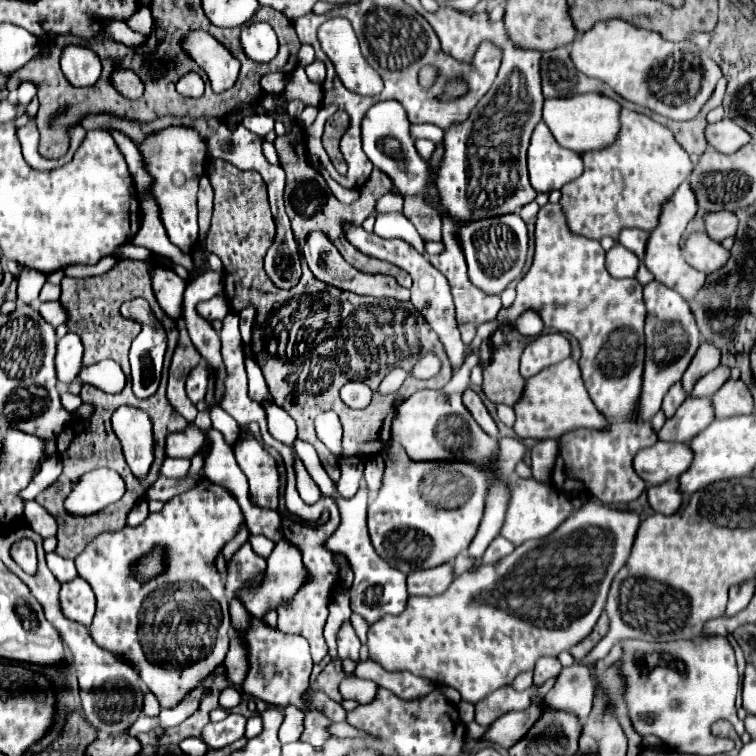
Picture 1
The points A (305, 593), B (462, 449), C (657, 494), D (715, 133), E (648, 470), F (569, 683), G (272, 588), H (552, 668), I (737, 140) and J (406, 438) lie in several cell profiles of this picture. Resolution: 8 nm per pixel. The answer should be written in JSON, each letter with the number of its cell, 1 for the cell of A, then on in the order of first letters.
{"A":1,"B":2,"C":3,"D":4,"E":5,"F":6,"G":7,"H":8,"I":4,"J":2}

